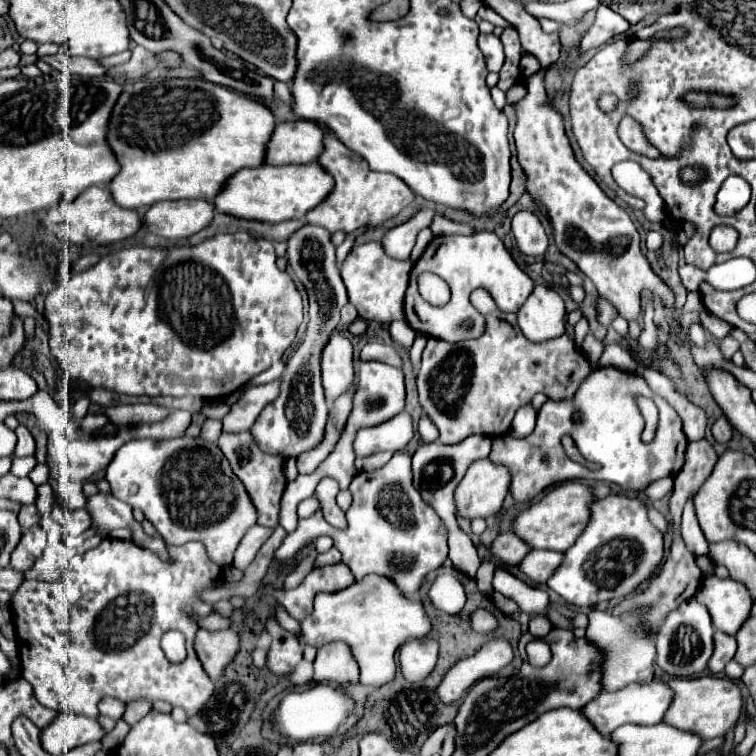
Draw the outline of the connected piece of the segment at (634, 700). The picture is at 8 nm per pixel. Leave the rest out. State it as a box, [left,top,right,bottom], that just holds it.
[583,681,671,735]

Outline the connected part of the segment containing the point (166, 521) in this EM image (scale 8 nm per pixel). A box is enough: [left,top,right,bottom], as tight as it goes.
[105,437,257,565]

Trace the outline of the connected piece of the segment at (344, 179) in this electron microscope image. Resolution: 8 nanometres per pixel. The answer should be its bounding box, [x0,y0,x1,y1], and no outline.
[305,135,413,233]

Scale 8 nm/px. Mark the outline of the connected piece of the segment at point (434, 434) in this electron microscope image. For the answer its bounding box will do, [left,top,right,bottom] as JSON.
[417,415,439,443]

